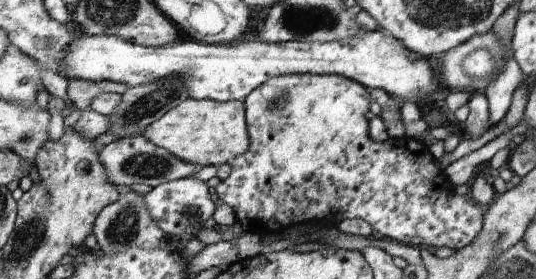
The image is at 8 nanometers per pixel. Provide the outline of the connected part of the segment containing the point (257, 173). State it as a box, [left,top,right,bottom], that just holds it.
[215,73,485,250]

